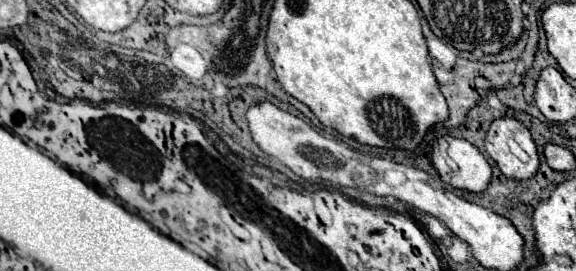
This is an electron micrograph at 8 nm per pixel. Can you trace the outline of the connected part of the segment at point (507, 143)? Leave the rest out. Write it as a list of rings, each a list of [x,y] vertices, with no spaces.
[[[510,116],[496,118],[486,134],[486,150],[504,176],[514,180],[532,178],[540,166],[538,148],[528,128]]]

